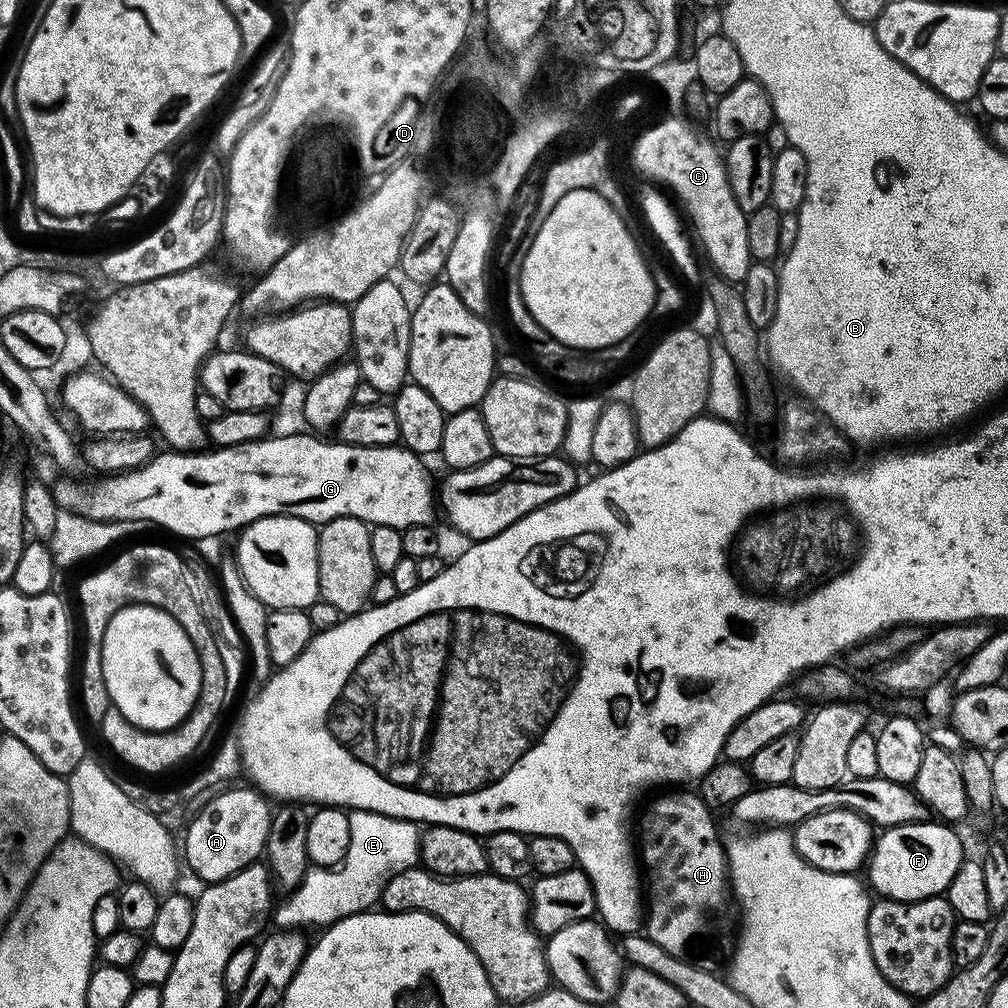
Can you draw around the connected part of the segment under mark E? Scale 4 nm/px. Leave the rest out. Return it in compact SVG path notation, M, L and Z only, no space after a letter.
M353 811L348 817L348 853L344 863L338 870L327 873L328 876L328 896L340 908L304 908L303 891L297 890L284 900L284 908L277 907L274 912L274 920L277 920L279 927L284 930L296 930L299 924L324 924L331 926L337 920L342 920L346 916L352 916L356 912L366 912L373 907L372 904L381 899L384 888L390 878L394 878L399 872L404 872L408 868L417 867L420 859L420 834L421 829L411 820L399 820L393 816L383 816L377 812Z

